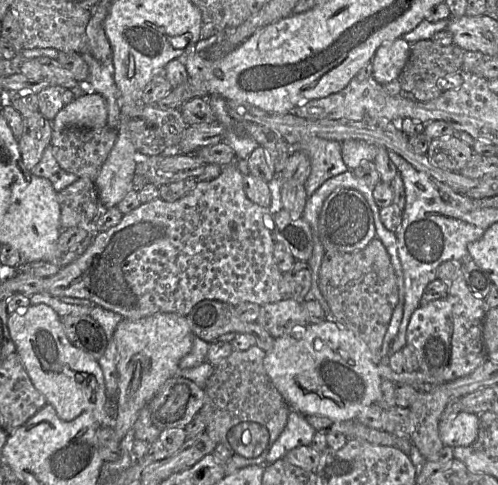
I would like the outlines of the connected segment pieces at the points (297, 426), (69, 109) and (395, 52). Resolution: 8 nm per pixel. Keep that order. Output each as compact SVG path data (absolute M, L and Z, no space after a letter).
M290 409L287 424L272 445L264 466L273 464L298 446L310 446L315 433L316 430L307 423L304 415Z
M86 93L65 105L52 120L53 132L67 127L100 129L107 126L108 108L99 93Z
M402 37L382 45L373 56L372 77L381 85L400 79L410 56L411 44Z

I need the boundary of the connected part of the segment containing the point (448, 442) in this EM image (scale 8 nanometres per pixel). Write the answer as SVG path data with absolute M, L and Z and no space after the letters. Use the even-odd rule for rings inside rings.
M460 411L452 419L444 419L441 415L439 421L439 435L444 446L454 447L465 447L475 442L478 436L479 430L479 416L473 413Z

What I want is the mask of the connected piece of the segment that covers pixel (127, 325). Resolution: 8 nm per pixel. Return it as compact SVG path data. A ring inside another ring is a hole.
M156 313L138 319L123 319L114 332L118 352L118 396L115 434L121 442L133 428L139 412L154 397L161 386L175 377L179 362L191 351L193 333L188 320L174 313Z

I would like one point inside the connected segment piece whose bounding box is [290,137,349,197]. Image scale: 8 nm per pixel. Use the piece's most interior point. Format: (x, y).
(325, 156)

